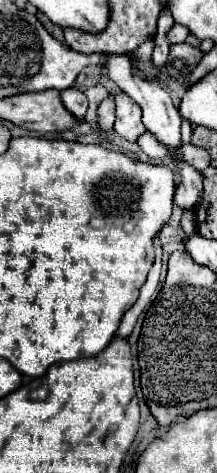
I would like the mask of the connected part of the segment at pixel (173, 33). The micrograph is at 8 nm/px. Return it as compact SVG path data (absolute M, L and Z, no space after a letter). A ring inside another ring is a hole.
M173 24L171 30L167 32L167 38L169 38L171 44L181 44L181 42L185 42L187 36L189 36L189 30L185 26L181 26L181 24Z

